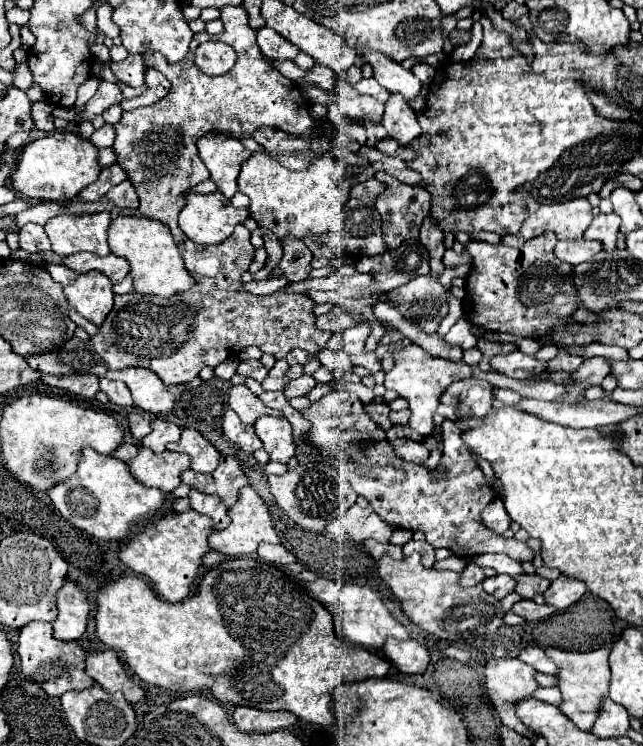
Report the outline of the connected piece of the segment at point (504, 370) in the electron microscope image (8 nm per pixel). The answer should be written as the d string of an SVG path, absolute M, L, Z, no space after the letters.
M516 350L516 352L504 354L504 356L494 356L490 360L490 368L504 376L522 380L540 375L546 370L546 364Z

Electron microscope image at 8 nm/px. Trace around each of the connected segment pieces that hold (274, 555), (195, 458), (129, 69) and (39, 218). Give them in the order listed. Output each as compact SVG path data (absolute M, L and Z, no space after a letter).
M260 544L256 552L262 560L272 562L272 564L292 564L292 562L296 562L296 558L280 544L278 546L276 544Z
M182 430L176 444L168 444L168 450L176 450L190 456L190 470L208 474L218 466L220 452L196 430Z
M129 54L126 60L113 63L111 69L120 81L131 87L137 88L144 84L144 70L146 68L144 68L140 54Z
M40 202L38 206L30 204L28 210L18 212L18 214L14 216L16 224L14 224L12 228L8 228L8 232L18 232L18 230L20 230L24 224L28 224L28 222L36 222L36 224L42 224L42 226L44 226L50 218L60 216L60 214L70 214L70 210L68 210L66 206L62 206L60 202Z

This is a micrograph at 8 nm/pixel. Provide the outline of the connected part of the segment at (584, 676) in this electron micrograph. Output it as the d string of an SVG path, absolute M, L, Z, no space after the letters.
M602 646L590 652L570 652L570 650L560 650L560 648L546 648L544 652L558 668L556 678L558 678L558 688L562 692L560 712L566 718L570 718L580 730L590 730L596 720L600 702L606 698L606 688L610 680L610 668L608 668L610 648Z

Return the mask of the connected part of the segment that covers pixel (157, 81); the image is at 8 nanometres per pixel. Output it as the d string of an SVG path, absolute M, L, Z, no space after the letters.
M154 68L146 70L146 86L148 92L144 92L142 96L136 96L134 100L122 100L122 110L134 110L138 106L150 106L158 100L162 100L168 92L170 92L170 82Z

